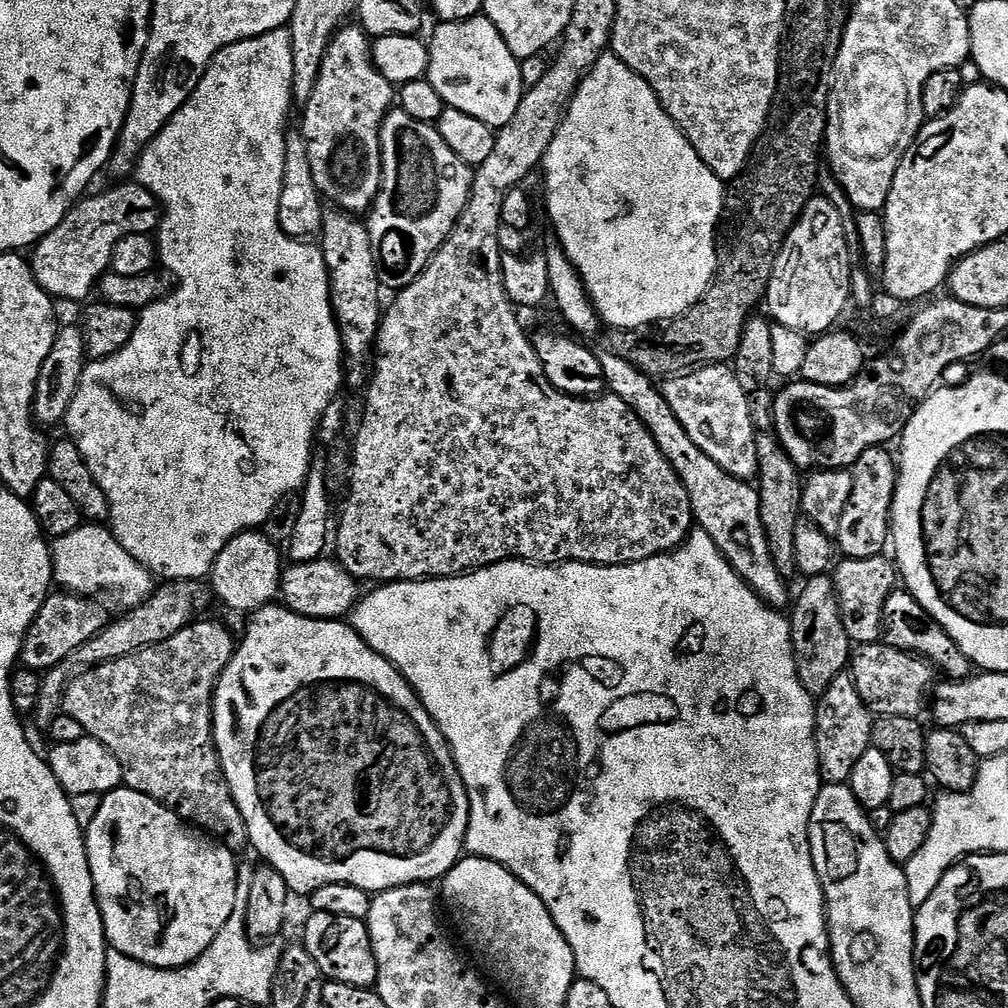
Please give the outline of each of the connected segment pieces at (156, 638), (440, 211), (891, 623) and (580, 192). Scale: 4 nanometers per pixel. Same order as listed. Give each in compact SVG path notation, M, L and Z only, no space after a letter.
M173 580L165 583L153 593L141 608L127 611L121 620L113 619L86 646L74 650L70 658L66 658L58 666L49 668L43 673L40 681L40 697L34 713L34 719L45 726L51 725L56 717L61 715L64 703L64 691L76 677L83 672L89 672L100 664L105 664L118 658L133 656L142 648L149 648L158 642L166 642L166 638L174 638L182 629L189 628L205 615L204 612L214 604L214 593L204 580Z
M389 111L380 127L384 176L380 193L366 216L381 285L399 290L410 286L454 230L472 196L473 169L446 142L435 124L418 122L410 114Z
M897 590L886 598L884 607L884 635L883 639L892 647L911 652L929 664L940 668L945 672L949 681L967 680L973 675L974 665L968 656L950 638L950 634L944 632L944 628L926 611L907 590Z
M611 54L601 56L587 78L578 86L574 98L568 104L562 126L554 134L554 142L550 142L546 150L542 172L545 172L544 188L548 191L548 216L556 227L553 228L554 235L560 239L572 265L580 271L596 312L609 329L641 330L647 324L656 324L659 320L671 322L692 309L706 295L708 287L716 279L716 250L718 229L724 215L725 181L719 180L714 170L710 170L710 166L706 166L706 162L698 158L694 146L690 146L688 139L680 133L680 128L668 117L650 85L638 74L634 74L634 70L625 66L618 57Z

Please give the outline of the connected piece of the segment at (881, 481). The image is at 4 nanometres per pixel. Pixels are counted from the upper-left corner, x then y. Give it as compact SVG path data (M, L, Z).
M884 446L866 450L866 454L862 454L862 458L858 458L858 462L850 469L854 478L854 490L850 490L850 502L846 502L846 511L842 513L842 526L838 526L838 534L834 538L839 551L849 560L874 558L885 551L884 547L889 547L898 460L888 451Z

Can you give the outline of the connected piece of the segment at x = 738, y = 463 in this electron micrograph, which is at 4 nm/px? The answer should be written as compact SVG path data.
M709 364L678 376L669 376L663 381L662 391L666 402L670 402L670 410L674 410L674 418L682 422L682 430L690 434L690 442L694 442L706 458L714 458L726 474L745 482L759 473L758 425L752 420L748 399L742 386L738 386L738 378L731 367Z

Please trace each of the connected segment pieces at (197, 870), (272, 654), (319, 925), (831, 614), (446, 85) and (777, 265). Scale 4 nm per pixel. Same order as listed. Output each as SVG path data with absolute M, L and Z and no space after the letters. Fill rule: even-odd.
M121 786L115 788L113 792L104 793L101 810L95 815L94 822L86 831L86 843L88 845L90 874L96 887L96 904L100 908L104 923L104 935L115 951L140 960L151 968L185 968L187 964L193 964L208 949L210 944L214 942L214 938L218 938L222 926L226 926L226 922L234 910L234 898L238 893L238 887L236 887L236 882L238 882L237 857L219 840L189 824L188 821L183 820L178 814L174 814L164 804L159 804L157 800L147 796L145 792Z
M273 602L267 608L251 613L244 641L239 641L232 660L216 683L212 706L212 729L222 770L242 818L246 818L251 847L265 865L271 865L282 876L293 893L317 892L322 886L349 884L369 894L401 888L407 884L439 881L465 855L464 839L468 833L470 802L456 760L446 738L430 718L426 706L410 682L382 654L378 654L343 619L315 620L299 616L288 607Z
M312 912L304 924L302 943L310 958L318 962L321 976L338 984L349 984L355 988L372 988L376 983L378 966L370 942L368 925L358 918L335 916L329 912Z
M831 575L809 576L803 583L804 589L801 590L800 597L797 600L795 597L790 608L792 653L796 656L796 673L802 686L813 698L819 698L826 690L830 690L830 682L834 682L834 678L845 675L850 664L850 641L846 634L846 626L842 626L840 599L836 596L836 583L832 581Z
M481 14L472 16L468 20L455 20L449 24L440 22L432 32L432 40L428 44L428 70L426 79L432 83L434 90L443 98L447 107L454 110L462 110L462 114L471 114L472 117L486 122L494 130L499 130L514 118L514 110L522 102L526 91L522 80L521 61L510 54L510 46L498 34L494 22L490 22L487 16Z
M814 198L804 207L796 223L787 229L784 245L774 262L766 297L767 315L779 327L815 338L839 325L836 323L844 307L852 300L854 267L844 221L845 217L838 214L830 201Z

